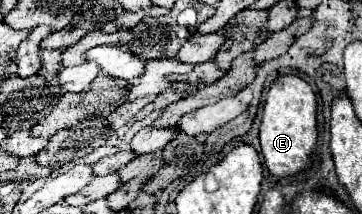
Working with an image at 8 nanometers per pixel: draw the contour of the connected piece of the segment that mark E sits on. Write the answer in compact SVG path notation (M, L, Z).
M278 76L266 94L260 116L260 146L264 164L274 176L290 176L300 172L308 162L316 146L316 96L308 82L300 76Z

